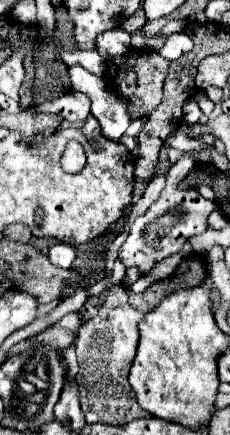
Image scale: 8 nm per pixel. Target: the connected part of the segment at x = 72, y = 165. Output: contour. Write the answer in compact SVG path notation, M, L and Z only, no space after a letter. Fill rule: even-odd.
M71 142L67 146L65 154L63 154L63 168L65 168L65 172L73 174L73 172L81 170L83 164L85 164L85 152L83 152L83 148L79 148L79 144Z

